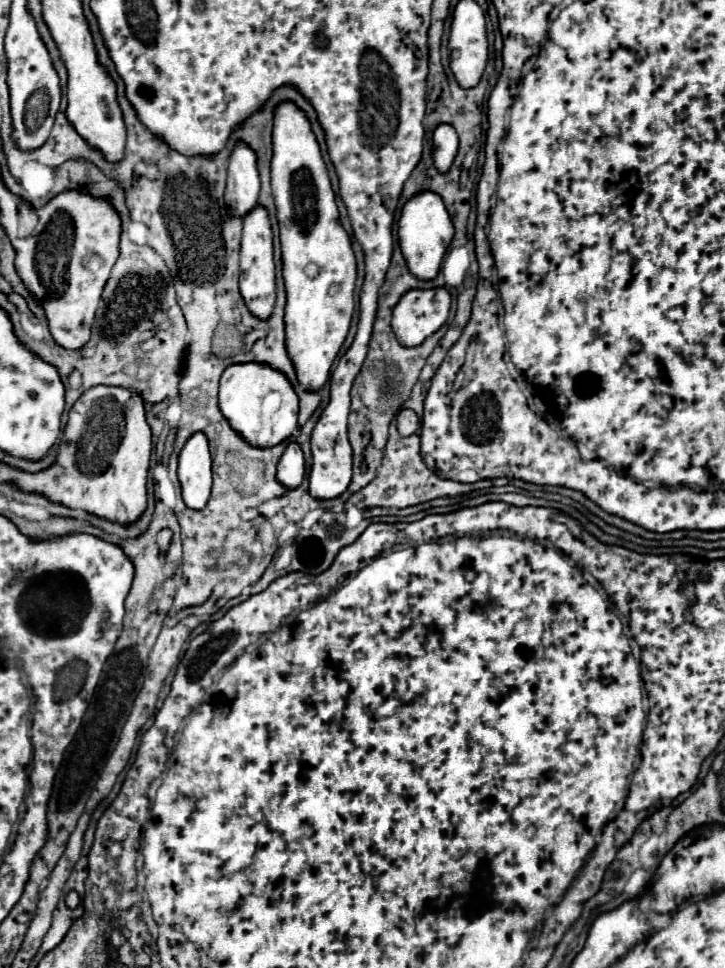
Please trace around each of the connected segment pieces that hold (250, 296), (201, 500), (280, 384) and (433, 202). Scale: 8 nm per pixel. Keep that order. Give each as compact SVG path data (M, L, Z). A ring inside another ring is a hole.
M258 205L250 215L244 219L244 233L242 233L242 249L240 249L240 295L248 307L248 311L266 321L272 315L276 291L274 291L274 259L272 259L272 229L268 221L268 211Z
M194 433L178 455L178 481L186 507L204 509L212 487L212 459L208 439Z
M260 363L230 365L220 379L218 401L230 429L234 429L252 447L274 447L298 429L298 395L294 393L290 381L272 367ZM270 393L276 395L276 401L268 401Z
M426 191L426 195L416 195L414 199L410 199L402 209L398 237L410 273L422 281L432 281L438 275L444 253L454 237L454 227L442 199L438 199L438 195L430 195L430 191Z

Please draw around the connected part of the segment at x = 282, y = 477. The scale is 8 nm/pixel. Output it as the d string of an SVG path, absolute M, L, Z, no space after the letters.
M290 443L288 449L284 451L284 455L280 457L276 479L286 489L296 489L296 487L300 487L304 473L306 473L306 467L304 467L302 449L300 449L298 443Z

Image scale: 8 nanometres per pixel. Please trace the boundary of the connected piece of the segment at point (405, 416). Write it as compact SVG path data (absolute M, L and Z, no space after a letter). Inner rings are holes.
M402 409L402 411L398 413L398 417L396 417L396 423L398 423L398 431L400 431L404 437L416 433L416 431L418 431L418 425L420 425L418 415L416 415L412 409Z

